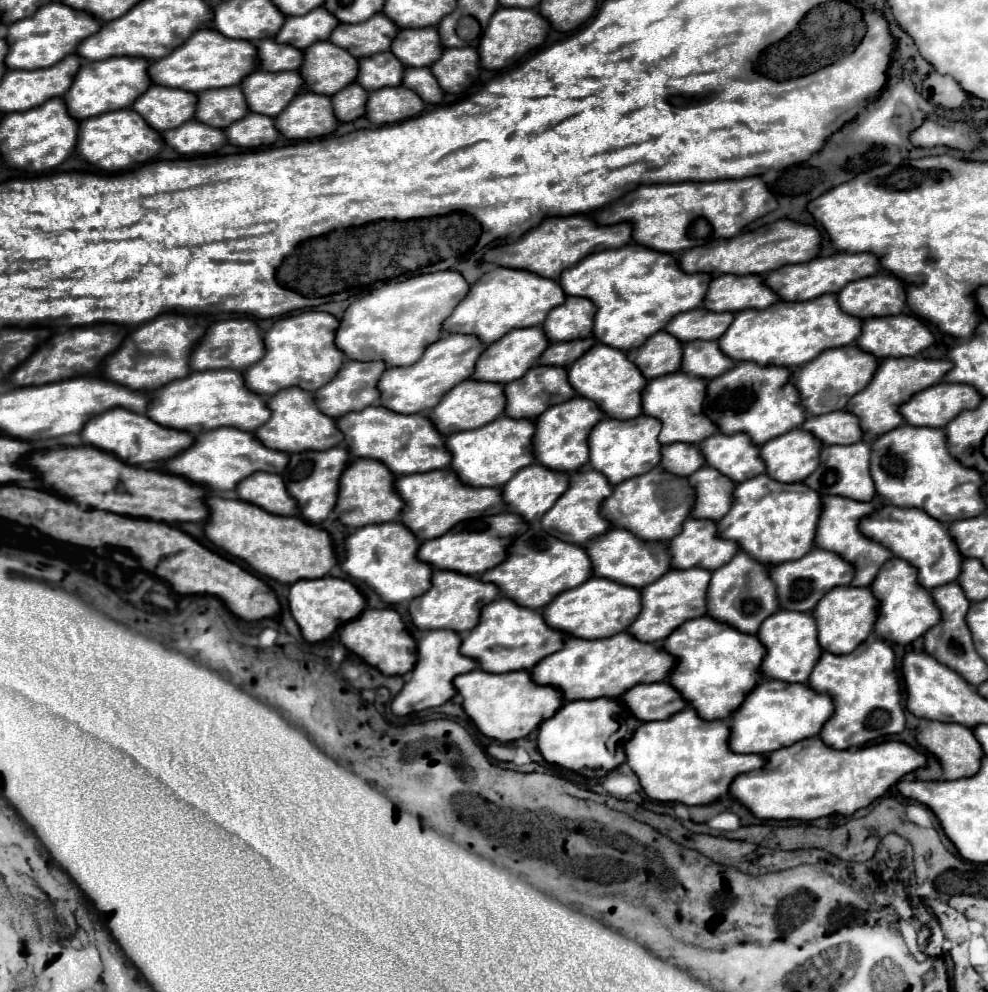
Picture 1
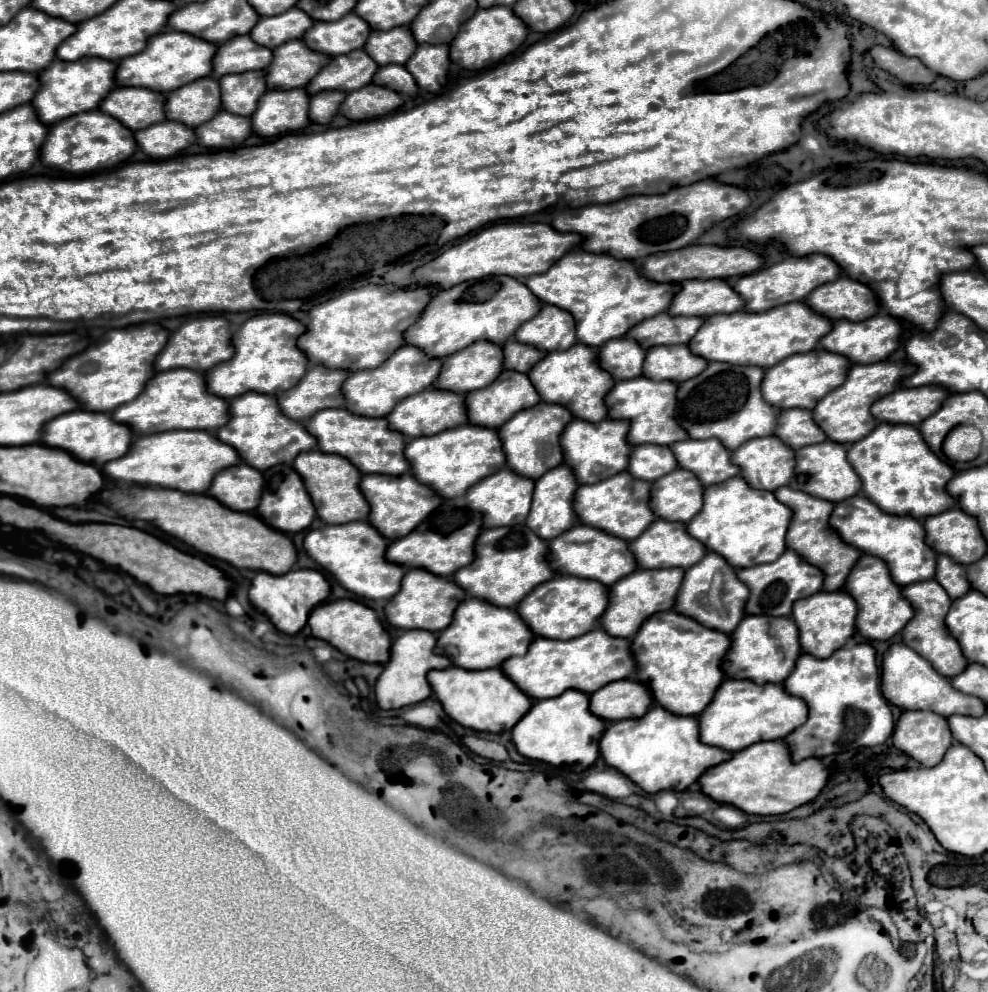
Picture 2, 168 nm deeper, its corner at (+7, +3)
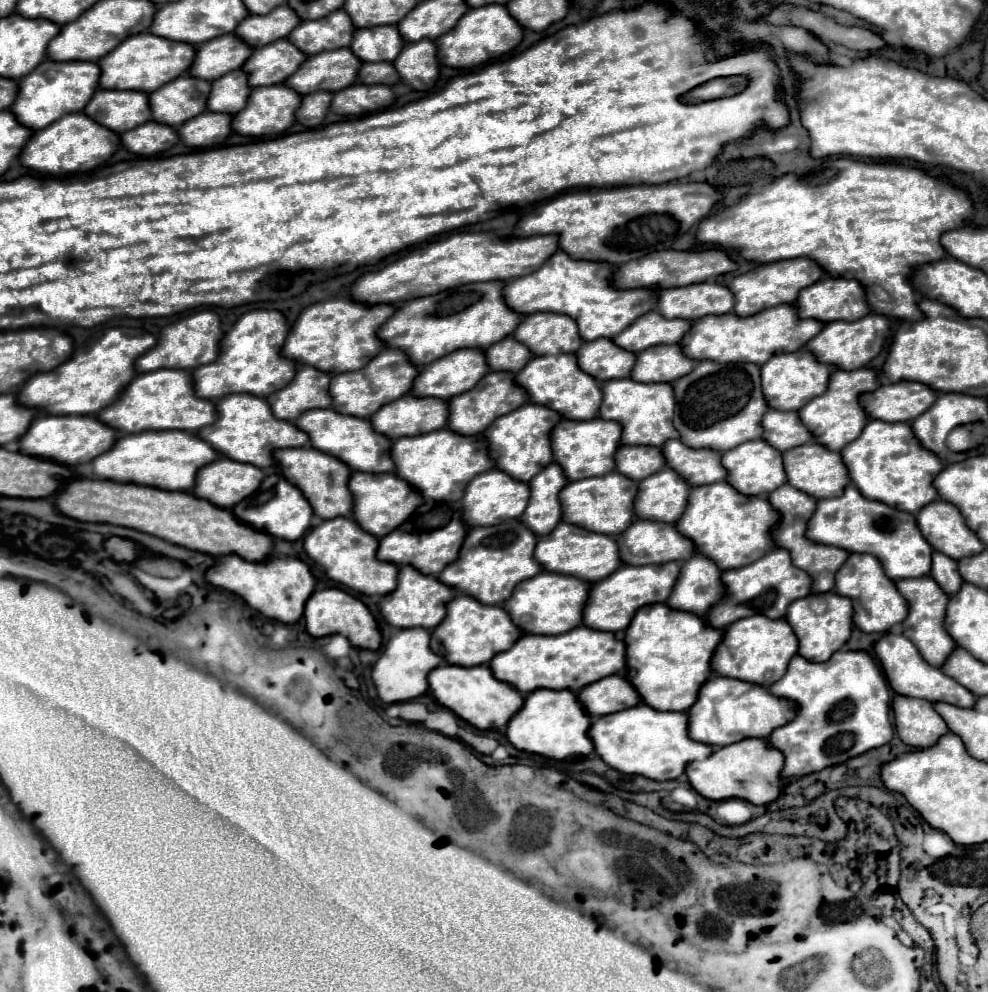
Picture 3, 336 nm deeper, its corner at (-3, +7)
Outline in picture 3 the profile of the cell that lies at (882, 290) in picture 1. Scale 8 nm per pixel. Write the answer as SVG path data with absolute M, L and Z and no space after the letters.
M824 277L818 283L806 287L800 291L800 297L796 299L796 307L802 319L818 319L822 323L830 321L856 321L870 313L870 307L866 303L864 287L856 279L842 279L842 277Z

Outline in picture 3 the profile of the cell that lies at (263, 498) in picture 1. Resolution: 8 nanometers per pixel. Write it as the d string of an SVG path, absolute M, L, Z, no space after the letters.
M220 457L198 471L194 493L196 497L212 501L212 505L232 509L242 499L252 495L264 477L264 471L256 469L256 465Z

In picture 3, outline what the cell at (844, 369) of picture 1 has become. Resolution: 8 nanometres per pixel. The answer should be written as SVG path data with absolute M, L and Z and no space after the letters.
M800 349L794 353L780 353L774 355L764 367L762 367L762 391L772 409L780 411L798 411L802 409L812 397L818 397L828 389L828 377L834 373L834 365L824 365L808 349Z

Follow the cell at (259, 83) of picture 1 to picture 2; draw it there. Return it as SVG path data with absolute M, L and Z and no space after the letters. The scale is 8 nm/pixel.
M262 71L226 75L218 83L222 93L222 109L244 117L254 113L260 95L266 91L266 79Z

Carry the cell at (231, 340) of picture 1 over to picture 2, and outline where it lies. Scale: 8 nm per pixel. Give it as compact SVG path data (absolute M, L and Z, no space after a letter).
M220 315L196 317L188 323L184 323L178 331L174 331L168 337L166 347L154 359L154 371L184 367L184 369L194 369L194 371L204 373L206 369L212 369L214 365L218 365L218 361L228 361L232 355L234 355L234 347L230 345L228 321Z

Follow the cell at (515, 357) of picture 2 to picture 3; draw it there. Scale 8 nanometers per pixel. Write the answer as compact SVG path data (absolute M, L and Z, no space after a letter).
M506 337L504 341L498 341L496 345L486 349L486 361L492 371L510 371L518 373L524 369L524 365L532 359L532 353L526 345L516 341L514 337Z

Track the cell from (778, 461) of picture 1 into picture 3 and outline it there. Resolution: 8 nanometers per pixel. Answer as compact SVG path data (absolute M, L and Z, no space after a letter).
M754 439L754 441L746 441L730 451L726 451L722 455L724 467L730 471L728 475L728 483L738 489L744 495L768 495L772 493L772 489L778 489L780 485L786 483L786 471L784 471L784 463L782 463L782 453L778 449L774 449L768 441L764 439Z

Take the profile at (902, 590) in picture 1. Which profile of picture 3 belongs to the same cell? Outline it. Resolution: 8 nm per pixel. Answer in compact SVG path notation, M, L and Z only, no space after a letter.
M852 553L848 561L836 573L836 593L850 597L854 603L854 625L866 633L886 633L892 625L898 625L908 617L908 601L900 597L894 581L886 577L880 561L872 555Z

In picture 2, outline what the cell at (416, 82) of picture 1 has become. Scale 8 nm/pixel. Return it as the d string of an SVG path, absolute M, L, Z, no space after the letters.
M384 65L384 67L380 67L378 73L374 73L372 83L394 89L396 93L402 93L402 95L412 95L414 97L418 93L416 81L406 71L404 65Z

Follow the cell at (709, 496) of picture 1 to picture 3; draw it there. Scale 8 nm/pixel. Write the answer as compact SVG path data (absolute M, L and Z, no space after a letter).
M670 467L640 481L638 499L634 503L640 519L654 519L664 523L676 523L688 507L688 493L692 487L688 481Z

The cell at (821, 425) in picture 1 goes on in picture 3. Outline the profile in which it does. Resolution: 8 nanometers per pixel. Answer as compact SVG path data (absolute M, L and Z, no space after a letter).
M768 409L764 419L764 439L772 443L778 451L788 451L792 447L804 445L812 441L810 429L800 421L798 411L780 411L780 409Z

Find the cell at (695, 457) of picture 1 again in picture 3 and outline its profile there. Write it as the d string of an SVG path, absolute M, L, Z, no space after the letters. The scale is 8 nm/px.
M622 445L616 451L616 471L624 473L634 481L642 481L652 473L666 467L666 459L660 447L652 445Z

